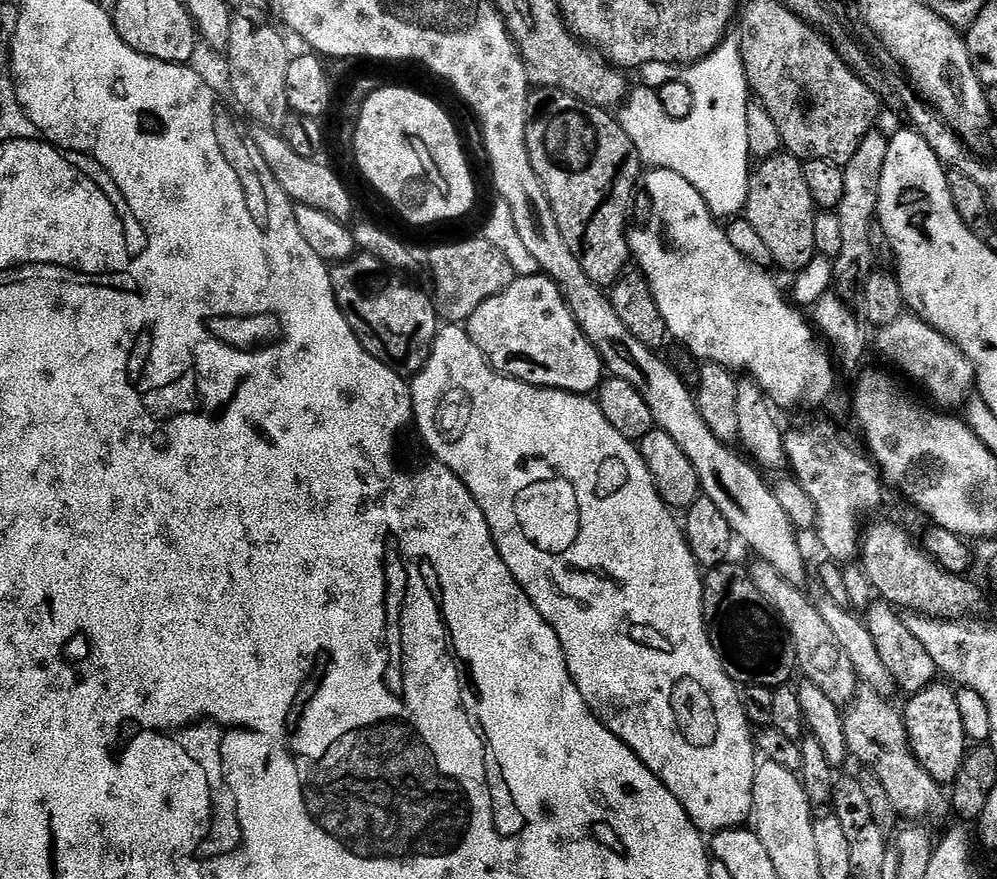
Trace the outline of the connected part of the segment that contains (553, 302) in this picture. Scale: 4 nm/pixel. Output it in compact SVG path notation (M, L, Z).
M543 274L517 275L504 292L499 292L494 298L471 309L466 316L466 331L474 346L482 350L488 365L512 380L533 384L536 388L557 388L559 392L592 394L605 379L606 369L598 350L588 341L586 334L582 334L558 285Z

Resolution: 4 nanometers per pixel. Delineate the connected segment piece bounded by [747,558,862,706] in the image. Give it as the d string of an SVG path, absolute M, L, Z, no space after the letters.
M759 558L753 561L753 564L747 565L748 576L754 582L754 586L758 586L758 594L762 594L762 598L766 598L766 602L770 602L770 606L776 611L790 641L791 651L796 654L799 675L804 675L803 679L807 683L818 686L818 690L823 690L830 697L830 702L841 706L851 704L862 681L857 676L850 658L846 658L846 650L838 646L830 625L822 618L815 603L811 599L808 601L808 596L804 593L806 591L788 582L769 562Z

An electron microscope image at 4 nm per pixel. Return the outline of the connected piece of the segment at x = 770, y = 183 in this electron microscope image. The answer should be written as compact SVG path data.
M784 150L771 156L769 160L759 161L748 177L746 219L750 222L750 226L754 226L754 230L758 230L759 237L766 244L766 250L770 250L772 264L775 267L785 268L790 274L801 272L818 255L814 246L814 222L818 209L814 198L810 198L810 189L806 186L804 165L805 161L799 156L794 156L791 152Z

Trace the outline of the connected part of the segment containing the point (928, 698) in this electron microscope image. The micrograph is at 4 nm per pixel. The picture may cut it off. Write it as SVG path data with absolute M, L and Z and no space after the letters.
M933 682L920 692L907 697L908 705L903 705L902 715L910 750L914 758L941 786L951 785L952 779L962 770L962 762L968 753L970 741L966 730L962 730L962 717L958 715L957 689L951 683Z

